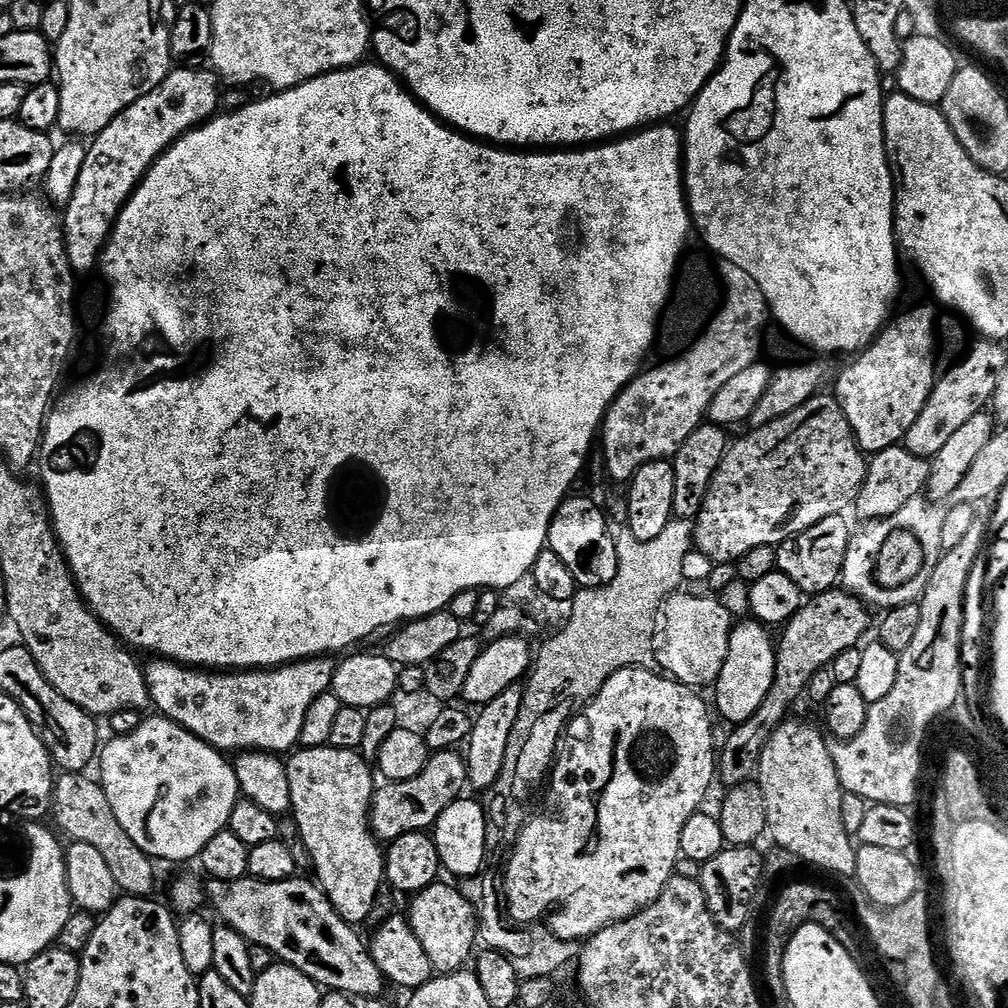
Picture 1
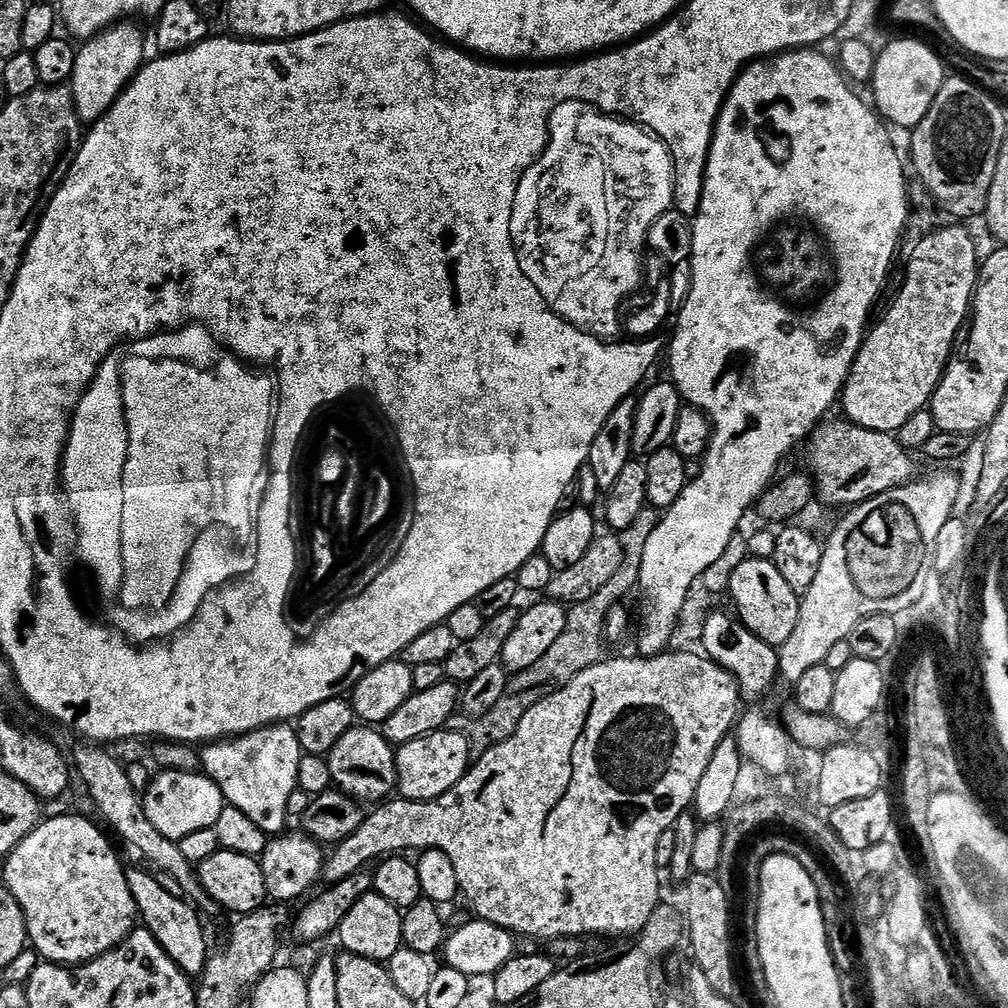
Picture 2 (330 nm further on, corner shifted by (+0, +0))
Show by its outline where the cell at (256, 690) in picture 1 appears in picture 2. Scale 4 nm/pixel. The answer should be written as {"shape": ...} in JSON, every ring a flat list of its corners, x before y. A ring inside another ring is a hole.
{"shape":[[285,722,247,732,244,736,209,743,200,752,200,763,203,775,209,776,220,787,229,805,242,810,242,814,246,814,246,818,250,818,250,822,254,822,263,832,280,834,285,831,284,823,290,820,290,798,298,791,301,755,296,729]]}

